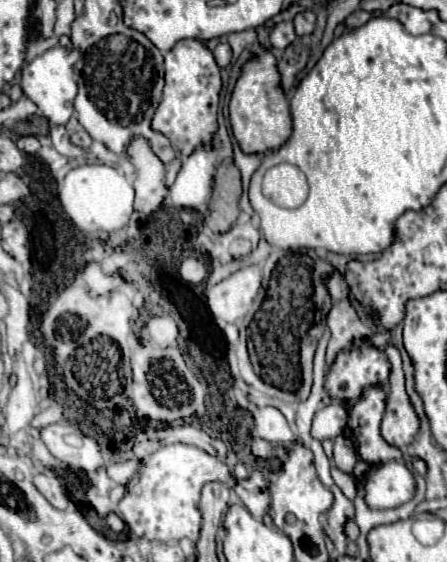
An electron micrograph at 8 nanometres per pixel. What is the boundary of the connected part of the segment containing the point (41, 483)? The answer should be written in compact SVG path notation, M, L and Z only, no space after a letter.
M36 474L34 476L34 486L42 492L42 496L54 506L54 508L66 508L68 506L68 496L66 488L60 478L56 476L46 476L46 474Z

